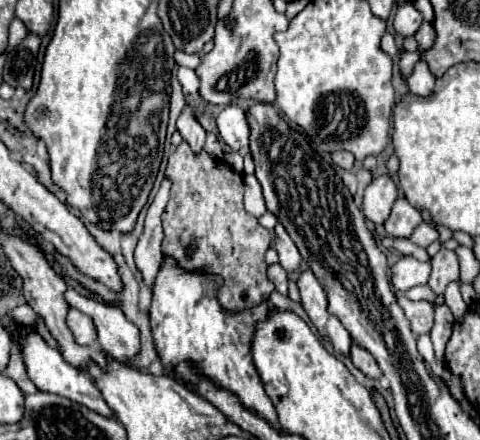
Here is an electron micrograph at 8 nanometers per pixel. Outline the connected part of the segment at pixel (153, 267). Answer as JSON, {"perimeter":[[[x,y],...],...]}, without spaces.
{"perimeter":[[[165,178],[155,200],[151,202],[145,218],[145,230],[137,242],[135,248],[135,264],[143,276],[143,284],[153,290],[153,282],[157,276],[157,270],[161,268],[163,254],[161,254],[161,240],[163,240],[163,228],[161,228],[161,214],[169,200],[169,186],[171,182]]]}

